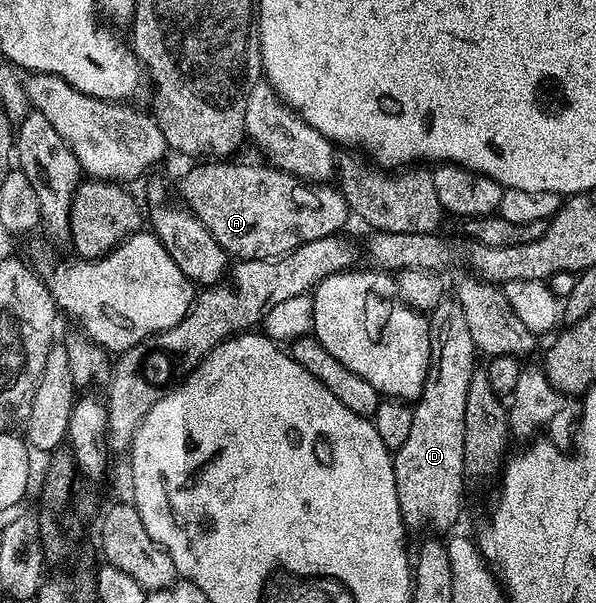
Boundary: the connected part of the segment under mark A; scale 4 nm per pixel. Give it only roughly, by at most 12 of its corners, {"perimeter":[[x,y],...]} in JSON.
{"perimeter":[[195,163],[186,207],[231,257],[274,260],[351,219],[329,183]]}

